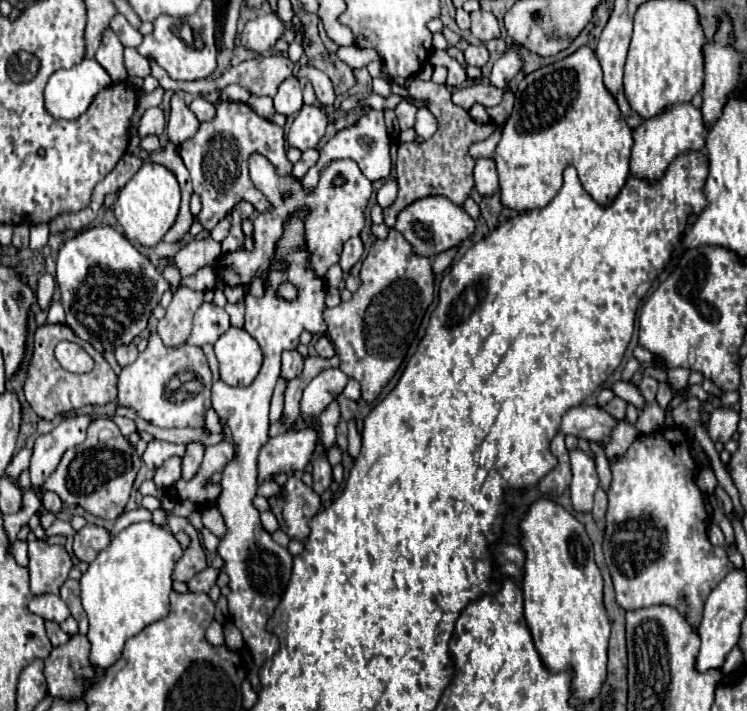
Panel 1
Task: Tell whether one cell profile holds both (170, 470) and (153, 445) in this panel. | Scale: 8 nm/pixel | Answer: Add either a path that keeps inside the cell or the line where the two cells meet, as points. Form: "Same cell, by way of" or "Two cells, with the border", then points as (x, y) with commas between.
Two cells, with the border (155, 469), (159, 468), (167, 459), (173, 458), (174, 456), (177, 456), (179, 459), (182, 459)

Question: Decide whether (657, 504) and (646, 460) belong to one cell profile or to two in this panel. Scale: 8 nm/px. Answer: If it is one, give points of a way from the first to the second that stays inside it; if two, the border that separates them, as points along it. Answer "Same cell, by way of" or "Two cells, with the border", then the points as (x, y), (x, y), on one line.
Same cell, by way of (648, 494)

